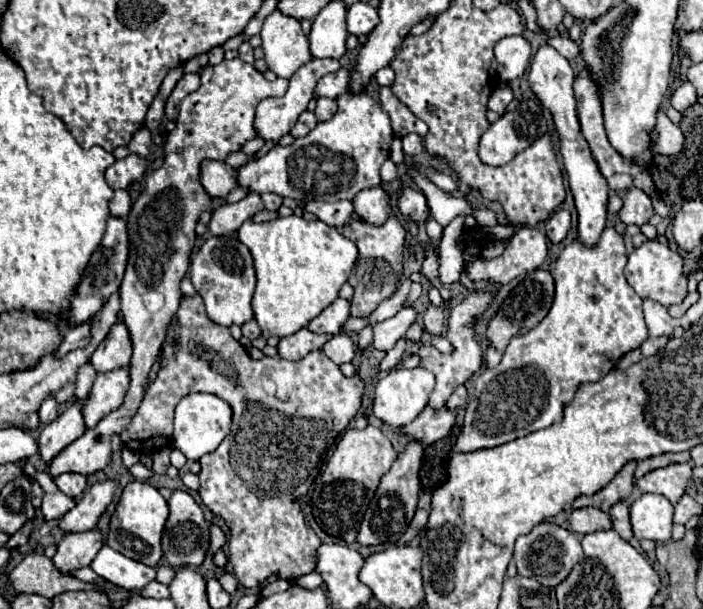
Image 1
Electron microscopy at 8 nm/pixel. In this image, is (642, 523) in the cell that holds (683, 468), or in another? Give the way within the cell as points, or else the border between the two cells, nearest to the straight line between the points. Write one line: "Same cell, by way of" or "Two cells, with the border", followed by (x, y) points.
Two cells, with the border (642, 494), (650, 493), (662, 495), (663, 497), (666, 497), (674, 506)

